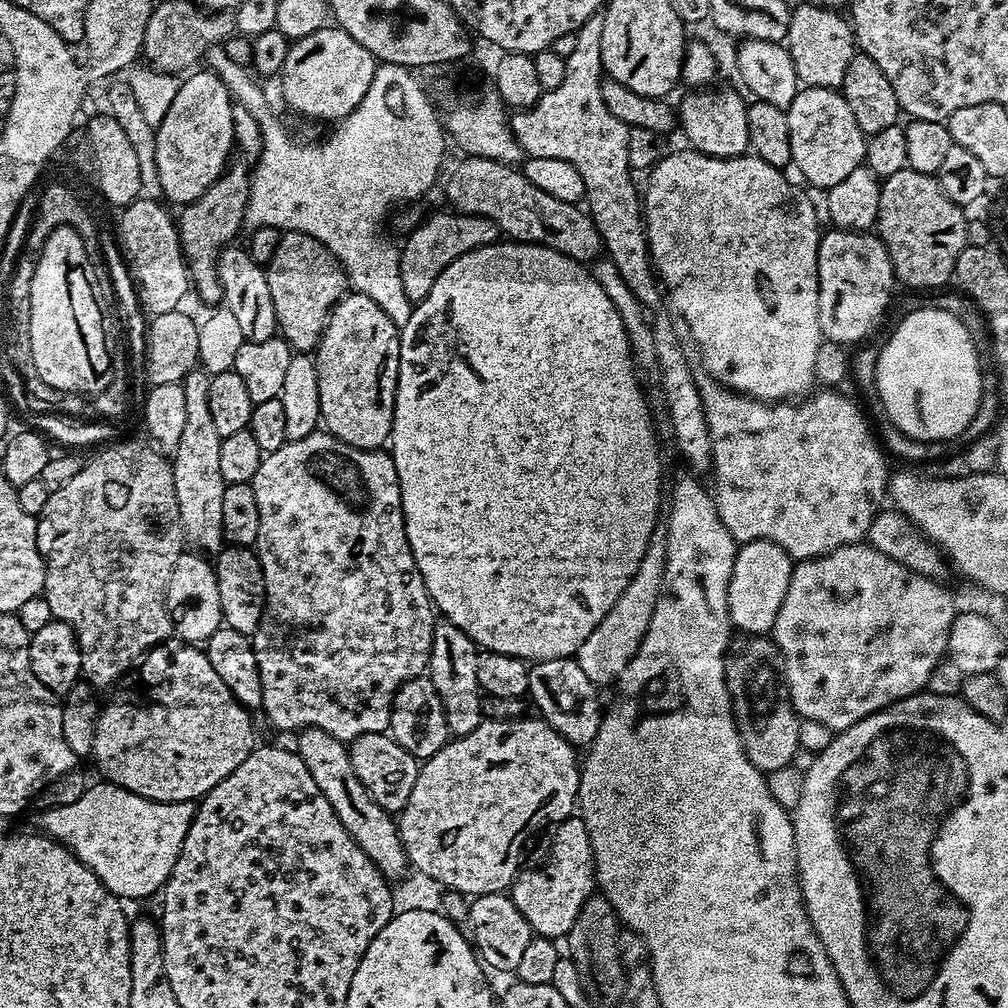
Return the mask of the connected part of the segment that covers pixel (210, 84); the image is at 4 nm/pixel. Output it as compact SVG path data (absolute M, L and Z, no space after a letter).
M193 71L181 79L177 97L170 104L163 120L155 127L158 176L162 178L165 197L169 201L172 199L176 206L193 204L202 194L206 194L206 190L210 190L210 186L214 186L216 179L229 167L230 161L233 159L231 156L236 140L234 118L231 117L234 103L232 93L228 91L227 84L224 84L223 78L217 72L203 71Z

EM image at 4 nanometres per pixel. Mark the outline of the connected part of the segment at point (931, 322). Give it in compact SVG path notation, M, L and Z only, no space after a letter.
M929 306L916 308L900 320L900 325L885 339L876 367L876 385L886 414L910 438L915 440L942 440L963 437L966 426L974 418L980 398L986 391L984 376L980 373L981 353L970 338L966 326L945 308Z

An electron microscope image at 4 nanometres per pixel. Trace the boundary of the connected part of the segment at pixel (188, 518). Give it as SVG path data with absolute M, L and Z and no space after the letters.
M200 366L186 374L182 381L186 394L186 426L170 460L174 474L174 498L178 498L178 514L185 541L204 554L219 553L226 544L222 530L222 494L226 487L221 469L222 438L210 414L211 381L212 376L204 373Z

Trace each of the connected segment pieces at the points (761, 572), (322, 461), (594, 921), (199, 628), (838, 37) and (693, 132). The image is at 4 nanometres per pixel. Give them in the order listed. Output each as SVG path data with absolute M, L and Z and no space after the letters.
M755 540L737 547L728 587L728 613L733 629L749 636L771 633L778 610L782 610L782 598L786 598L793 567L792 557L769 540Z
M317 430L306 434L306 438L289 440L278 450L267 453L258 466L258 474L254 474L251 485L260 515L254 551L264 575L262 622L258 622L258 630L250 637L254 658L258 658L258 674L262 678L262 712L268 715L269 722L278 731L289 734L302 728L317 728L326 730L326 734L334 738L351 742L362 734L388 732L394 694L400 689L402 682L425 675L431 656L433 625L438 620L432 599L428 597L426 582L414 562L414 554L406 538L398 470L394 470L391 455L374 448L355 448L334 438L329 432Z
M593 894L586 898L582 910L578 910L578 918L574 918L574 926L566 937L567 959L574 962L574 970L578 970L578 979L582 981L582 990L586 990L593 1005L616 1004L625 999L626 978L620 957L621 931L614 906L610 906L604 895Z
M192 550L181 552L174 566L174 574L170 574L164 601L168 604L168 612L172 616L173 633L177 637L180 635L179 639L183 643L200 646L208 641L210 634L214 634L222 626L218 578L213 561L207 555L197 554Z
M819 2L792 8L786 47L801 85L839 89L842 78L846 78L846 66L850 66L850 58L857 56L858 49L851 23L840 15L839 11L824 8Z
M709 87L707 90L688 90L678 104L678 128L684 131L691 147L714 158L743 156L749 151L750 126L746 123L749 101L743 100L732 88Z

